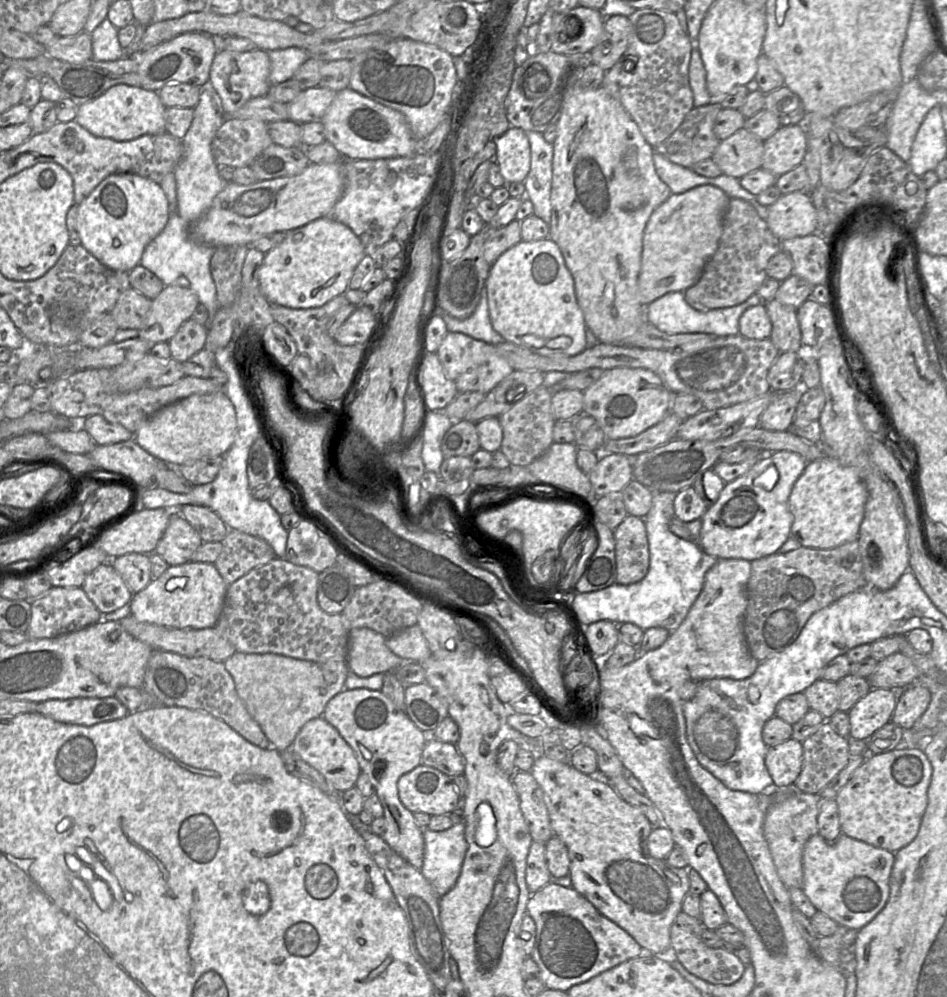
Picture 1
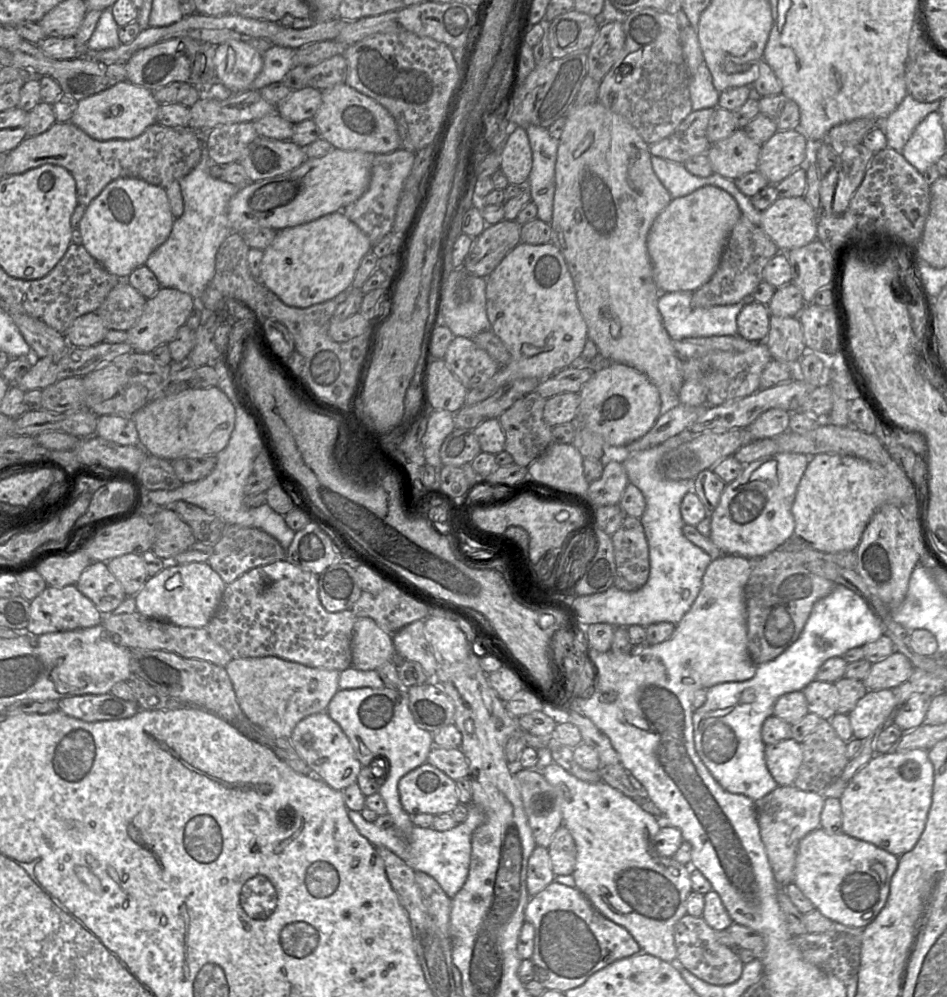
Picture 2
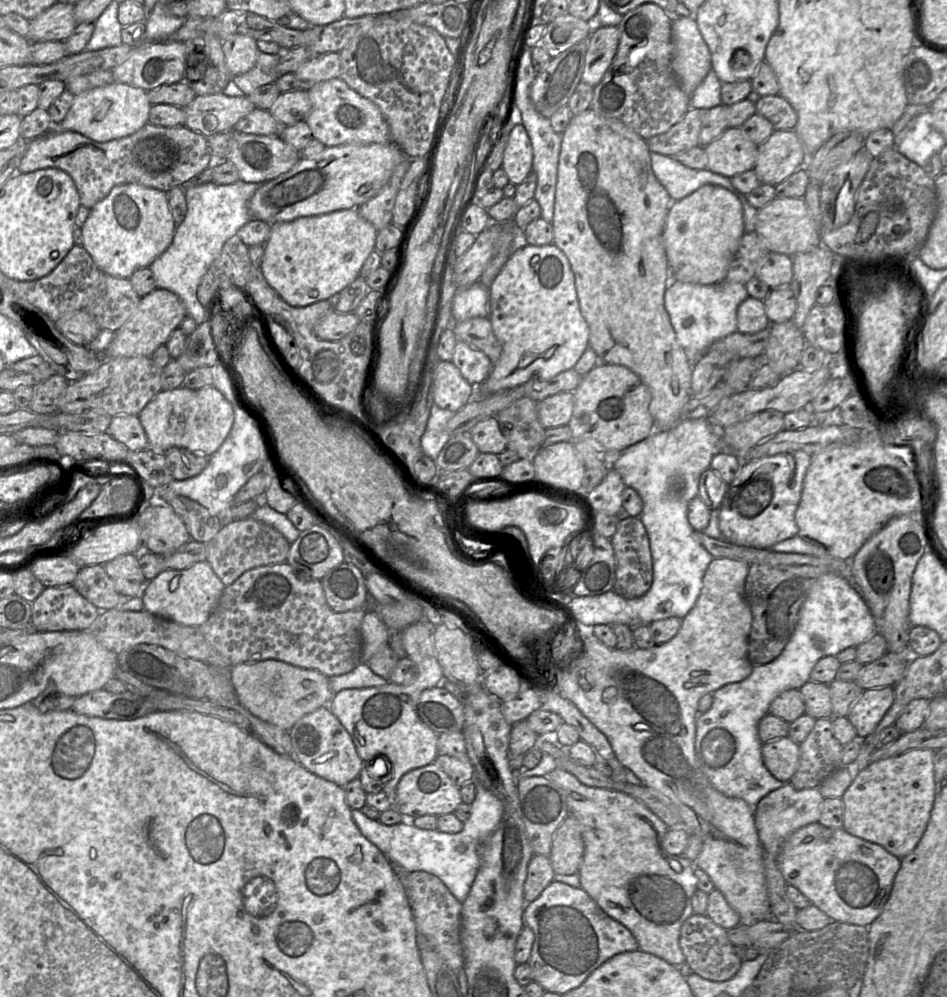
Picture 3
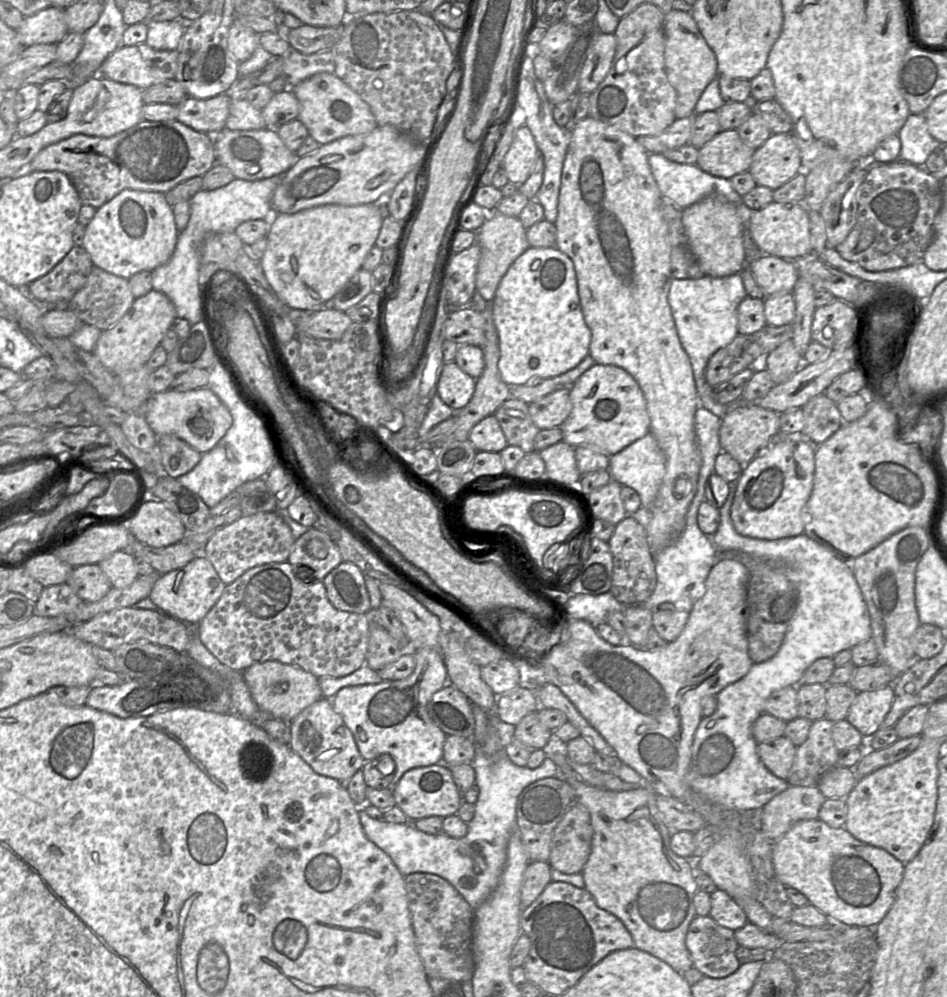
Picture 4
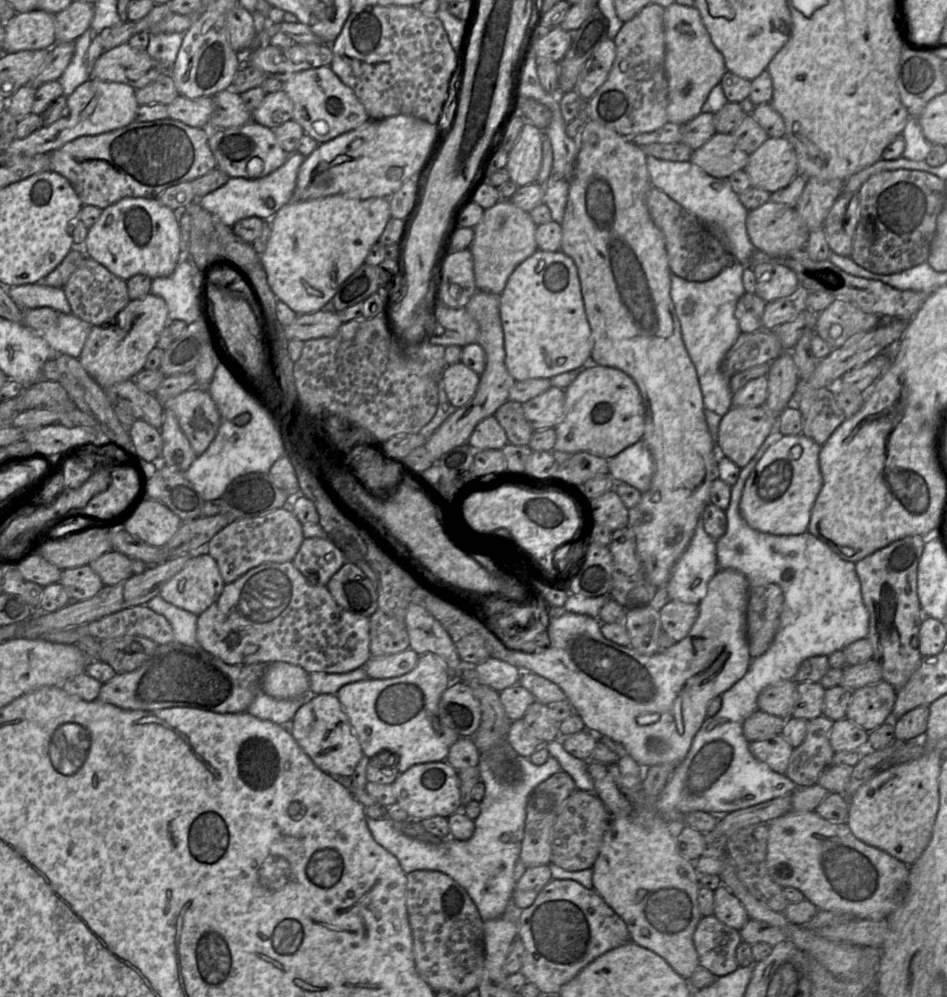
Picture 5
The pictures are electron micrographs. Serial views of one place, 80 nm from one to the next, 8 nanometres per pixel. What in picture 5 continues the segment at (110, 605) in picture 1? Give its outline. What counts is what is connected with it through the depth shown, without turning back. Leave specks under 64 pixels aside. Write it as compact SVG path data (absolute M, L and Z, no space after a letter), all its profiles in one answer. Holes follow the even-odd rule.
M89 565L62 570L59 583L65 587L71 601L90 599L105 586Z

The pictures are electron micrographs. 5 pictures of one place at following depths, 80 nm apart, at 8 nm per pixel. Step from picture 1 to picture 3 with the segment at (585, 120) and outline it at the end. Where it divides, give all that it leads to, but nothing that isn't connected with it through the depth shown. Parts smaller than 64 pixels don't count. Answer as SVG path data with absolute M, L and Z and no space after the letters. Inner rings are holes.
M591 108L573 116L563 133L559 156L554 218L552 221L553 244L567 256L574 273L580 310L589 326L589 346L596 352L600 363L627 367L640 377L652 396L650 413L654 418L655 430L668 431L682 421L681 411L693 397L691 392L692 364L677 340L664 303L665 292L671 279L663 244L663 231L672 199L652 171L650 153L646 140L618 119L605 118Z

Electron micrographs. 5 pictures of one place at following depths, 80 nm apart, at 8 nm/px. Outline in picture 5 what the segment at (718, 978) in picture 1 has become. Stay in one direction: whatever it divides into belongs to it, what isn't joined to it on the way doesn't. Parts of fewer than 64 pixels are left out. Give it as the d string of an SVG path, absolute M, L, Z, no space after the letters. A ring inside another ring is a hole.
M714 915L702 916L693 934L693 942L700 966L715 976L721 977L730 974L739 967L736 960L736 949L742 942L740 931L727 926Z

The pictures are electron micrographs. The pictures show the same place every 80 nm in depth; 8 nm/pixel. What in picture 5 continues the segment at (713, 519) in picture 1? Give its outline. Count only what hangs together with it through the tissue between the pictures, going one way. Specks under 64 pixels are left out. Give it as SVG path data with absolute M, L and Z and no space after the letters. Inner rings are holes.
M802 433L771 438L764 447L763 457L745 483L739 505L741 516L752 529L777 536L800 535L808 531L813 506L823 487L819 464L821 447Z

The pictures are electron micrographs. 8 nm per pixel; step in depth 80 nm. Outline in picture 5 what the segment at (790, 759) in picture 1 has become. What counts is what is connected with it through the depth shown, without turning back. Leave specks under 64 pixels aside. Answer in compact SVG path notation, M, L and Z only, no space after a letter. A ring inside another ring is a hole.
M781 734L749 742L751 754L779 774L786 773L793 749Z

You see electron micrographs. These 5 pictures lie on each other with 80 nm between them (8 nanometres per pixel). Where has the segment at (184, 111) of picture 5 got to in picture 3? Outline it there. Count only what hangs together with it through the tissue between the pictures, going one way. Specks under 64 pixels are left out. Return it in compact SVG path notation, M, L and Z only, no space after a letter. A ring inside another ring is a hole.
M217 94L196 96L184 107L184 126L210 137L217 133L232 130L234 125L255 109L248 96L226 96Z

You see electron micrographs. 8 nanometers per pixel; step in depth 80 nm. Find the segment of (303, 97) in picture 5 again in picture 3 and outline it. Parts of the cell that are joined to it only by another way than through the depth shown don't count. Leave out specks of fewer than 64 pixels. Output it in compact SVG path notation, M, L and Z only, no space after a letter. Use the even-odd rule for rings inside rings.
M342 79L322 81L308 90L312 108L306 117L313 138L326 147L343 144L383 144L391 142L389 125L380 109L350 88Z

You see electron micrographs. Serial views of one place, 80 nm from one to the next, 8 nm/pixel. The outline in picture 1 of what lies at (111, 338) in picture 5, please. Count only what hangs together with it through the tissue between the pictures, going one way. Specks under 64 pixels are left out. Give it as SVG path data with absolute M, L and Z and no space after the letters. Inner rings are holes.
M178 285L164 286L160 294L151 301L146 324L139 330L138 337L151 344L168 342L181 325L191 318L198 304L197 295L192 289Z

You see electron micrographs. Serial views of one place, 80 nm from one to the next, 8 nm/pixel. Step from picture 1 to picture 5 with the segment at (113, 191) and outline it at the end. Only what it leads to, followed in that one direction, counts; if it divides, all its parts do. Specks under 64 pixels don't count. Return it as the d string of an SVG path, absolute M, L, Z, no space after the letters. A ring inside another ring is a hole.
M123 198L102 210L98 221L88 229L83 251L87 257L125 281L137 274L151 279L170 276L182 260L178 213L163 205L158 198Z

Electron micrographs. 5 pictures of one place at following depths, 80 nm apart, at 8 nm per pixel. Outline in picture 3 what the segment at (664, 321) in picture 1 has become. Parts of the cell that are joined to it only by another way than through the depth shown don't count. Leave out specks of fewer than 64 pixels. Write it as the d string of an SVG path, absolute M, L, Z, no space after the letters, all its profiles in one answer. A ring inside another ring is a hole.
M671 280L664 296L665 308L677 340L692 365L708 352L713 343L738 331L738 308L748 297L745 285L740 283L723 281L711 285L699 285Z

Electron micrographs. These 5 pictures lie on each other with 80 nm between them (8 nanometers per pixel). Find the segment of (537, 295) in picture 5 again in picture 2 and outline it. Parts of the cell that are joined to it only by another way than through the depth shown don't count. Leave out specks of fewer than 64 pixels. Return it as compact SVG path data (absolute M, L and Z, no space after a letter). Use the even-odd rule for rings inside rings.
M552 242L540 245L519 243L486 279L486 310L491 329L506 345L511 359L506 365L500 365L497 373L483 385L469 390L464 406L486 400L513 380L531 378L543 381L577 364L588 340L588 329L578 307L573 278L563 255Z

